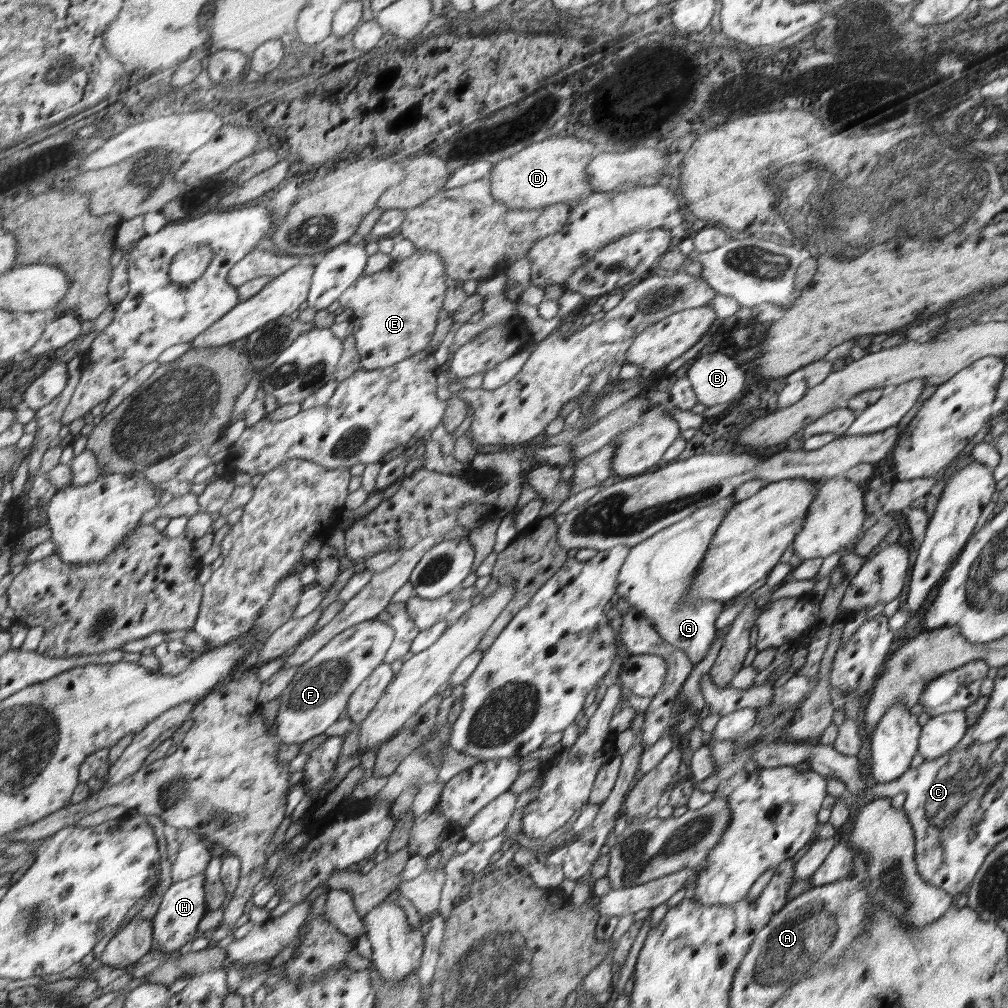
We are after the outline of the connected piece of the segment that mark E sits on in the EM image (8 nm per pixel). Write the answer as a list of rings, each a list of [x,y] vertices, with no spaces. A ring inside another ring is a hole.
[[[420,250],[402,262],[392,262],[381,272],[359,278],[348,287],[337,301],[342,307],[354,313],[351,322],[354,324],[351,335],[356,340],[356,348],[360,355],[359,364],[363,370],[392,367],[417,352],[424,351],[426,344],[432,340],[438,314],[444,308],[445,295],[448,288],[446,280],[448,266],[441,260],[440,253],[432,250]]]

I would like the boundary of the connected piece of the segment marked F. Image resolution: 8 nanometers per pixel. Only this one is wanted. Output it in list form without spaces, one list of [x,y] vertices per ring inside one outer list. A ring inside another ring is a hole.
[[[380,618],[360,622],[350,628],[340,632],[329,640],[306,664],[300,666],[300,670],[294,674],[294,678],[288,682],[288,686],[284,688],[282,694],[278,696],[280,699],[280,709],[275,720],[278,723],[276,732],[282,738],[282,741],[288,746],[290,744],[303,744],[315,739],[318,736],[326,735],[330,732],[330,728],[334,728],[334,724],[341,721],[340,716],[346,716],[348,713],[348,702],[352,692],[380,666],[385,662],[385,656],[389,655],[390,647],[393,639],[396,638],[396,630]]]

